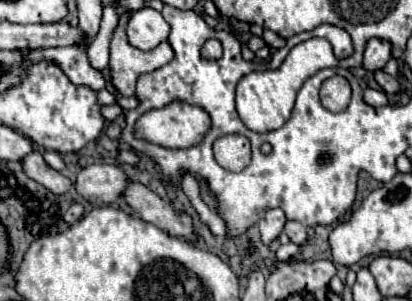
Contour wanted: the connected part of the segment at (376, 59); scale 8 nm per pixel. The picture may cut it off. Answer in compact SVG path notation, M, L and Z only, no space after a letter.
M374 37L374 39L368 41L366 51L364 51L364 69L368 69L368 71L382 69L388 63L390 57L392 57L390 41Z

